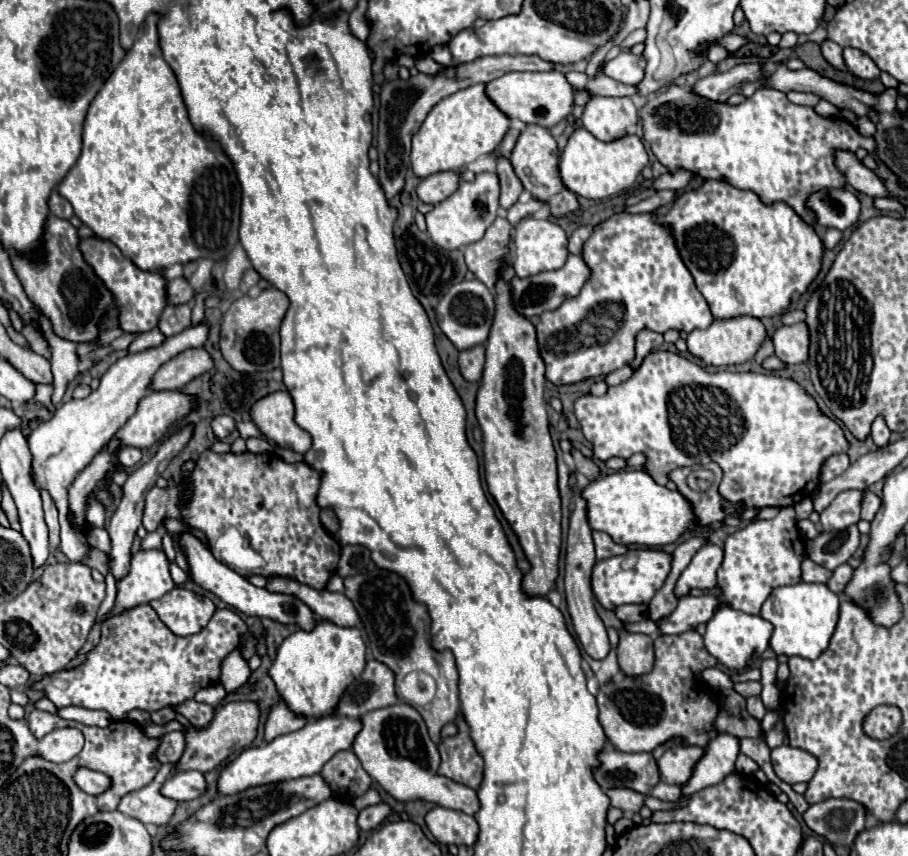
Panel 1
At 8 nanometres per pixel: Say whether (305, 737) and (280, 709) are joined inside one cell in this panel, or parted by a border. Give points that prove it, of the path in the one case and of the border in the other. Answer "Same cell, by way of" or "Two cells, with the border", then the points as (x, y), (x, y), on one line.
Two cells, with the border (265, 743), (272, 742), (272, 740), (275, 740), (278, 736), (288, 735), (290, 732), (300, 730), (300, 728), (303, 728), (309, 722), (309, 719)

